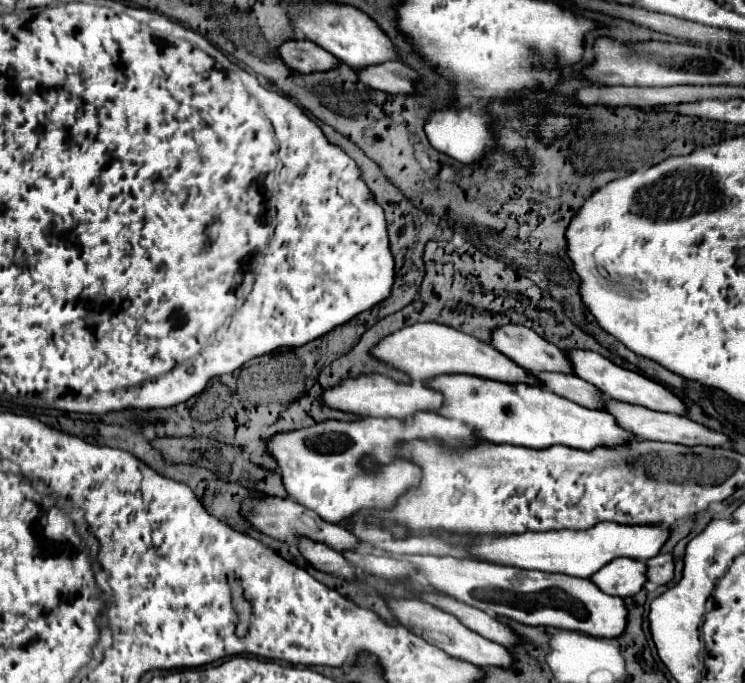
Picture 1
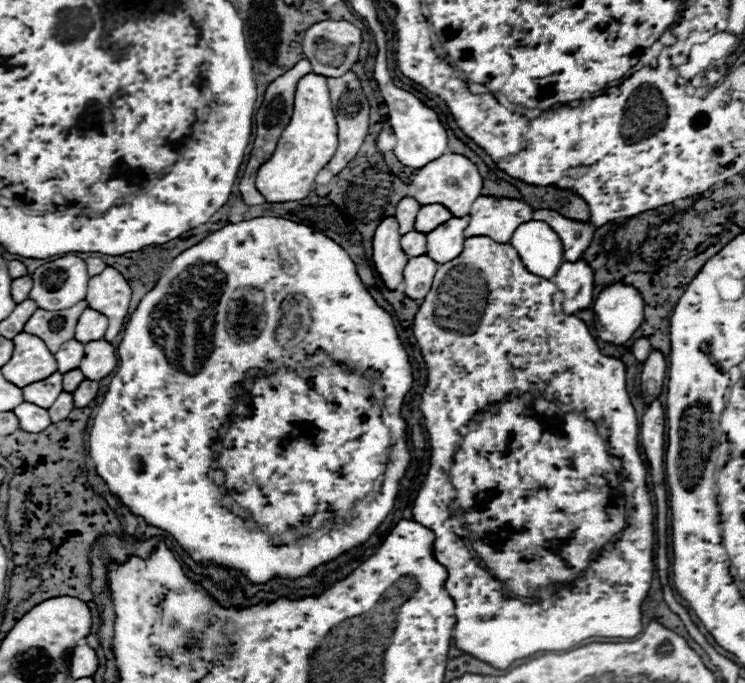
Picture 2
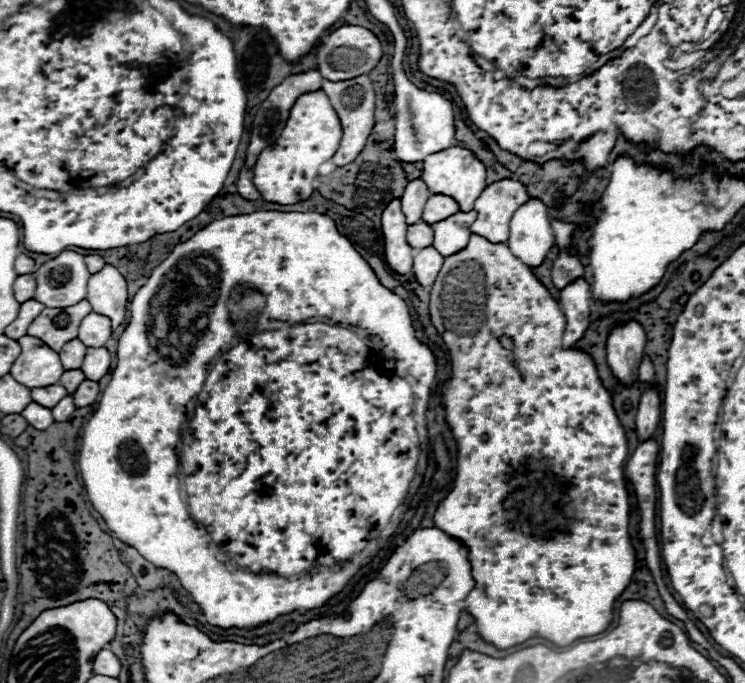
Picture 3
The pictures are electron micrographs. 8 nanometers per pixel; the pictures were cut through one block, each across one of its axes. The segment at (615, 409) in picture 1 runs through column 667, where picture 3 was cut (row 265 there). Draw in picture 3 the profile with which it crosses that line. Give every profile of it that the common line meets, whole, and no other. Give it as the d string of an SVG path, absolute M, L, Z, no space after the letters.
M430 246L430 248L422 248L418 250L418 254L414 256L414 278L420 286L432 286L440 268L442 268L444 256L440 256L440 252Z

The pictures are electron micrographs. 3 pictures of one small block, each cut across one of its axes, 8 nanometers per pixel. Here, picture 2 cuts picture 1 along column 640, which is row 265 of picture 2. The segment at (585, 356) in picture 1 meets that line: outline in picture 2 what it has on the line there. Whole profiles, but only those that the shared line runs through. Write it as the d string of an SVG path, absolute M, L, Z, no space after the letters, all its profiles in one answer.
M394 216L384 218L374 234L372 262L378 276L390 290L396 290L404 282L402 272L408 264L408 256L400 246L400 238L402 236L398 232L398 222Z

